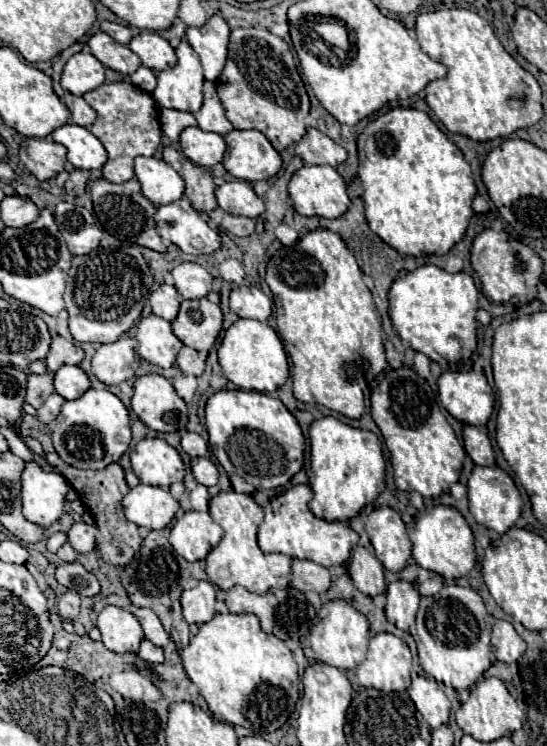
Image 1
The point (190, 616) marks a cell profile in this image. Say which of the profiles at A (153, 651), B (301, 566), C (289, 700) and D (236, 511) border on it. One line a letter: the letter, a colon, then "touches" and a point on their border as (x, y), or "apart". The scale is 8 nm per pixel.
A: apart
B: apart
C: touches (209, 620)
D: touches (212, 583)

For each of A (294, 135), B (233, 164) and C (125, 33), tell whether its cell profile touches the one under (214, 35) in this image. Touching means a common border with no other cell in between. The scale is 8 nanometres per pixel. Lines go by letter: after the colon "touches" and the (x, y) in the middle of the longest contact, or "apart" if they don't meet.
A: touches (226, 56)
B: apart
C: apart

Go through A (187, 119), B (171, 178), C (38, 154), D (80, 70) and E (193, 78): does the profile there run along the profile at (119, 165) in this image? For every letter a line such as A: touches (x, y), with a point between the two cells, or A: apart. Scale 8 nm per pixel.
A: touches (159, 123)
B: touches (136, 157)
C: apart
D: touches (93, 89)
E: touches (154, 100)

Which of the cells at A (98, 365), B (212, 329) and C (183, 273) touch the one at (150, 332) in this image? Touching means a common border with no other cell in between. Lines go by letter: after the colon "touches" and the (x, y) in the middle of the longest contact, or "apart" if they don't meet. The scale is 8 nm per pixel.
A: touches (136, 347)
B: touches (175, 334)
C: apart

